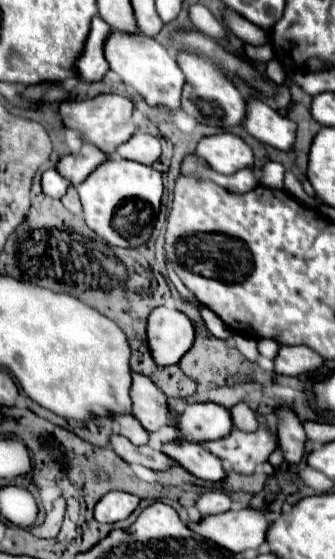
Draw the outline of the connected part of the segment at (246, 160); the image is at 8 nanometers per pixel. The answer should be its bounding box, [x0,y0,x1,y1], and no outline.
[196,132,254,174]

